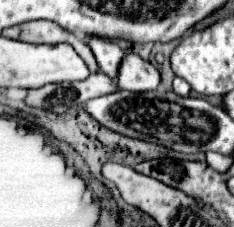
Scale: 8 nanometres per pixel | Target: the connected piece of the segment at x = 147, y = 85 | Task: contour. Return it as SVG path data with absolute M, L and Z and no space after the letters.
M128 54L118 70L118 86L128 92L148 92L158 90L160 72L138 54Z

